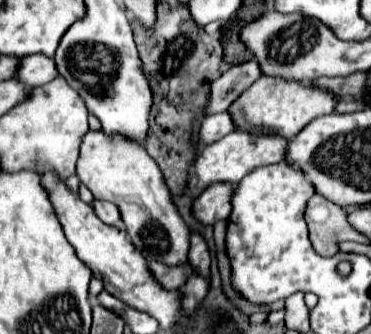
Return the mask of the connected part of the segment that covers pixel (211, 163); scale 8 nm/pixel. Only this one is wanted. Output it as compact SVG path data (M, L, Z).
M231 131L223 139L203 147L199 157L193 163L193 175L189 179L189 189L197 197L203 189L207 189L213 183L239 183L247 173L251 173L257 167L279 163L285 159L287 139L283 137L267 137L267 135L249 135L245 131Z

